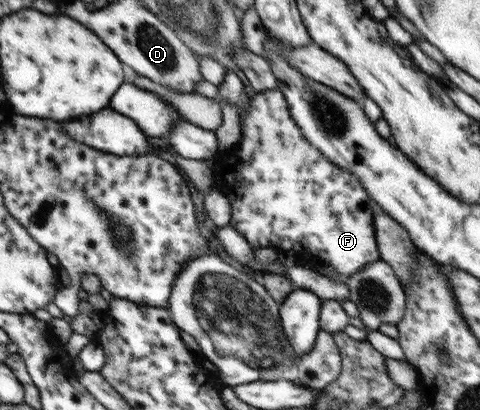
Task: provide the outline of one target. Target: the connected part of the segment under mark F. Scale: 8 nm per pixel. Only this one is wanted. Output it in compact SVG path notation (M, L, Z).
M279 89L265 90L257 92L253 98L251 98L250 107L246 112L239 113L242 137L236 144L237 146L233 150L235 158L237 158L234 166L222 166L217 165L213 171L215 174L215 182L219 184L219 190L227 200L229 200L232 208L232 217L230 226L243 236L243 239L251 245L253 248L262 249L267 247L278 248L283 236L289 236L293 238L295 242L299 242L303 250L307 250L317 257L319 261L325 261L329 265L333 266L335 272L339 273L343 279L359 273L362 268L365 268L371 263L381 261L379 258L379 250L377 248L377 240L375 240L375 226L373 226L373 216L371 216L372 199L362 188L361 183L344 168L339 168L336 164L333 164L328 158L325 158L318 148L315 148L303 135L301 129L297 126L297 123L293 120L291 113L289 112L289 105L285 102L285 97Z

